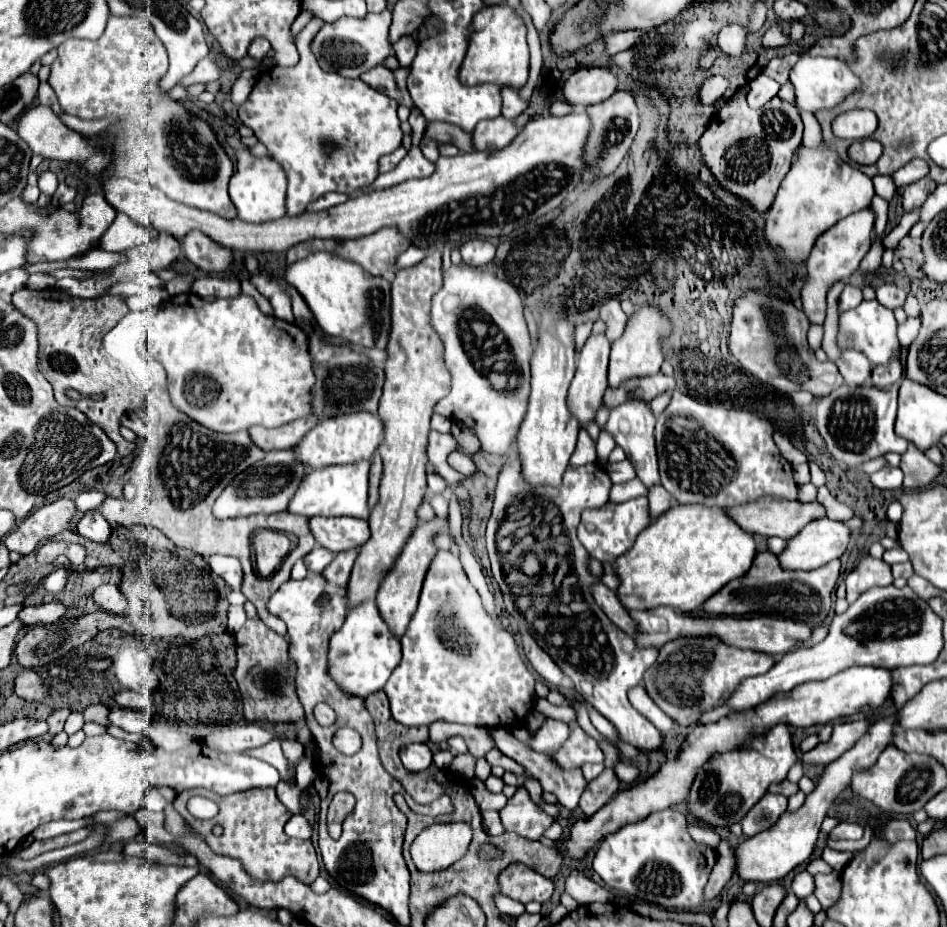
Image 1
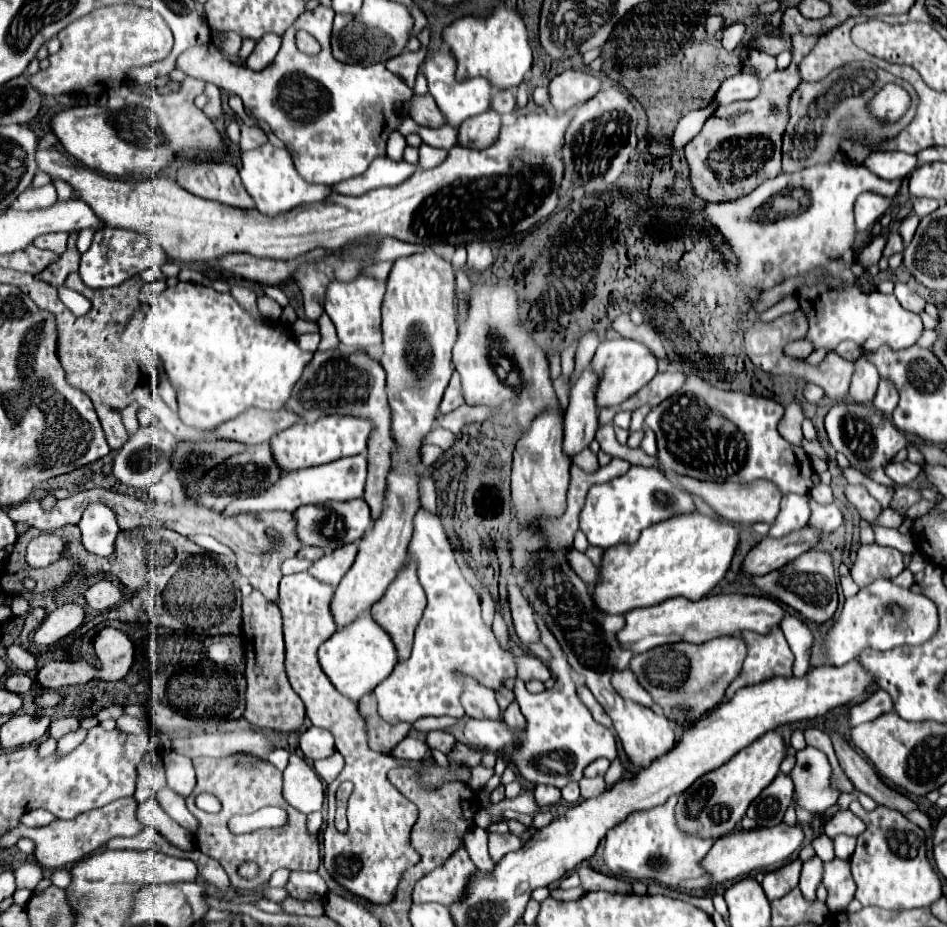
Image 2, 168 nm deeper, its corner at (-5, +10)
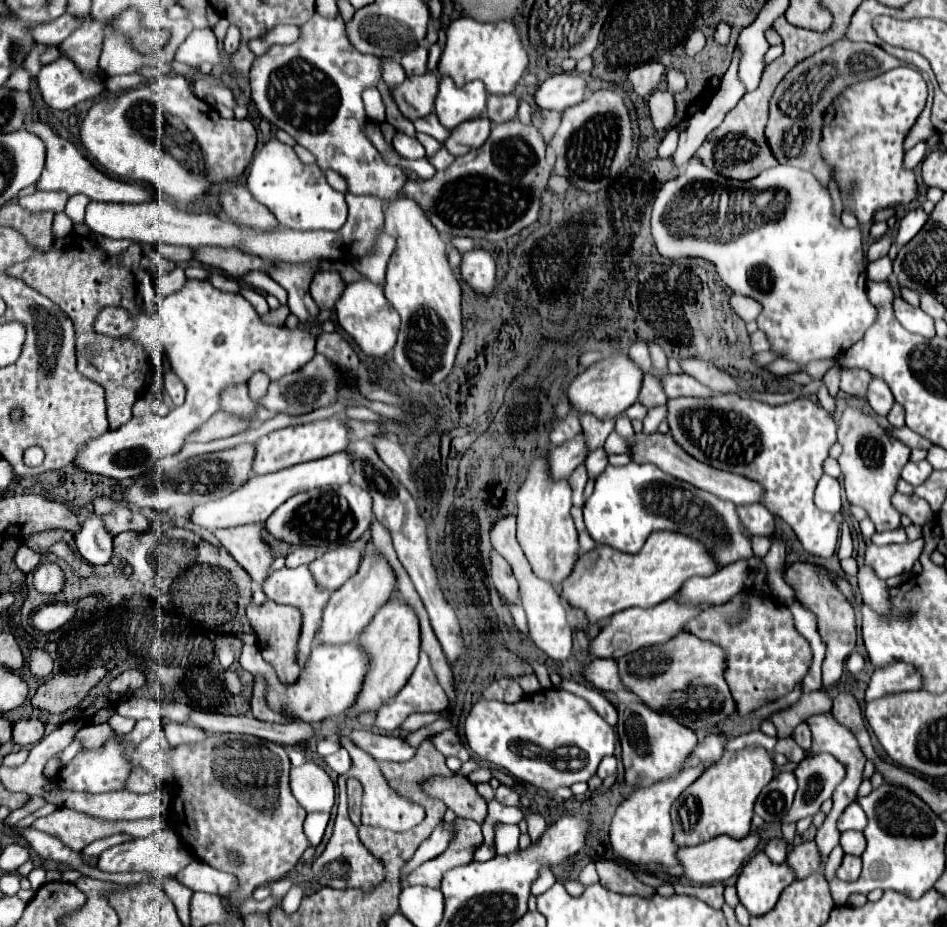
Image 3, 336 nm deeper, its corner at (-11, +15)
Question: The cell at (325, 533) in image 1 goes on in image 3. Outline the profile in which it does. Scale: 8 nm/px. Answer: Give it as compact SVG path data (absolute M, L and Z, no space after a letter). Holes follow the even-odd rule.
M354 484L336 488L314 488L288 498L266 520L266 530L276 540L286 544L312 544L322 548L334 548L338 544L356 542L372 522L372 498L366 490Z

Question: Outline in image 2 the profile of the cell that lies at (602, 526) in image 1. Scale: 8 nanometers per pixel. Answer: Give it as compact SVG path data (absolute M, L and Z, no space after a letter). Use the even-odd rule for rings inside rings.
M632 465L626 475L588 491L586 505L580 513L580 529L588 537L590 545L608 549L618 543L634 543L642 529L686 511L694 511L694 503L686 491L668 481L656 467L648 469Z

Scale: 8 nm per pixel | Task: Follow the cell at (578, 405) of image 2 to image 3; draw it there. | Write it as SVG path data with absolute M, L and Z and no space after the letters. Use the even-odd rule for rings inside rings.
M584 436L568 440L566 444L550 450L548 472L552 472L552 476L556 476L556 480L568 478L570 472L574 472L574 468L586 460L586 454L588 454L588 450L586 450Z

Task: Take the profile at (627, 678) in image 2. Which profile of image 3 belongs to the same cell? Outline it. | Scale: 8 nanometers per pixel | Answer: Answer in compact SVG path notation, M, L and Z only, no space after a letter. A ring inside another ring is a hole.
M596 658L592 660L586 668L584 668L584 678L590 686L598 688L598 690L610 690L610 692L618 692L624 690L620 676L618 676L618 668L616 668L616 660L612 658Z

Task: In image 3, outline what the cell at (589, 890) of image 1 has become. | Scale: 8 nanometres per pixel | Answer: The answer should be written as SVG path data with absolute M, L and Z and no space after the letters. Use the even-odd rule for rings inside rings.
M602 860L602 862L596 864L596 868L598 868L598 874L600 874L600 884L606 886L608 890L612 890L612 892L636 894L636 896L642 896L642 898L652 898L656 894L654 888L638 882L636 876L628 868L620 866L612 860Z

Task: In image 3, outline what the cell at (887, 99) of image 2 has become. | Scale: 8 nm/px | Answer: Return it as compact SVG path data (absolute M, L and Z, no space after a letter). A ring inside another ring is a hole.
M900 66L896 70L888 70L880 76L874 76L872 80L848 86L828 106L822 128L820 154L824 156L824 164L830 166L830 172L836 179L843 206L852 210L856 220L872 220L872 214L878 208L888 208L892 204L906 206L918 198L916 176L912 170L904 168L904 138L914 126L918 114L924 110L924 104L926 82L916 70Z

